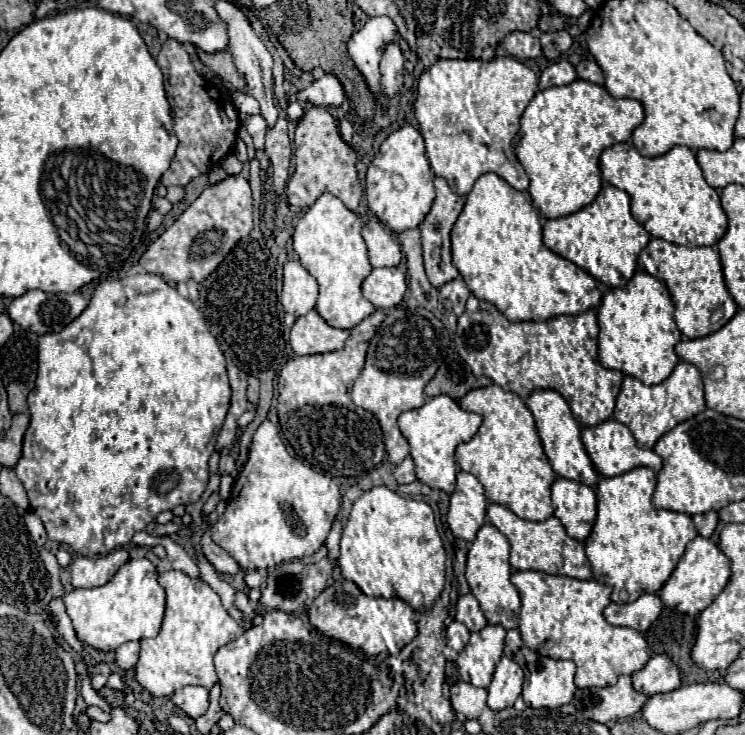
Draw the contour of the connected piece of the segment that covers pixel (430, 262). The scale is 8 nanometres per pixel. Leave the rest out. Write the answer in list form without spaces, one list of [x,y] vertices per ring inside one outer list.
[[[440,177],[434,179],[436,185],[436,199],[434,205],[430,209],[430,213],[426,215],[426,219],[420,225],[420,233],[422,233],[422,249],[424,249],[424,267],[426,267],[426,275],[430,279],[430,283],[434,287],[442,287],[444,283],[452,281],[458,277],[458,269],[452,265],[452,255],[450,255],[450,231],[458,219],[458,215],[464,209],[464,197],[452,193],[452,189],[448,187],[448,183]]]

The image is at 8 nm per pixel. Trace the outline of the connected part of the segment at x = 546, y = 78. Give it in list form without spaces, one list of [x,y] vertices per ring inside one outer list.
[[[560,59],[552,65],[548,65],[542,75],[540,75],[540,89],[546,89],[546,87],[552,87],[552,85],[568,85],[572,81],[578,79],[578,73],[576,73],[576,67],[566,61],[566,59]]]

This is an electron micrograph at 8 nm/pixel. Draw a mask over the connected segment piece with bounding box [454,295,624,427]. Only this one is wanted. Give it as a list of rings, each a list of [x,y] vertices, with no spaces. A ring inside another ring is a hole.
[[[474,295],[466,301],[466,311],[457,319],[454,345],[458,355],[470,365],[474,377],[488,377],[496,385],[500,385],[504,391],[516,393],[520,399],[528,399],[530,393],[538,389],[554,389],[558,391],[566,403],[570,405],[574,419],[580,423],[580,427],[596,427],[602,421],[608,421],[614,413],[616,397],[620,393],[620,385],[624,375],[620,371],[604,369],[598,363],[598,319],[596,313],[590,309],[582,315],[560,315],[550,321],[524,321],[524,323],[512,323],[508,321],[492,303],[476,299]]]

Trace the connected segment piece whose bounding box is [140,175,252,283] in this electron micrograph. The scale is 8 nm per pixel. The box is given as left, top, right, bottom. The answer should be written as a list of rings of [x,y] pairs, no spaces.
[[[230,175],[224,181],[216,183],[216,185],[208,185],[200,197],[176,219],[176,223],[172,223],[164,235],[160,235],[148,249],[146,253],[140,257],[140,265],[154,275],[160,275],[166,281],[174,281],[174,283],[184,283],[188,279],[194,279],[196,283],[200,283],[204,277],[208,277],[208,273],[212,273],[216,269],[216,265],[220,265],[220,261],[230,253],[230,249],[236,245],[236,241],[240,241],[240,237],[248,235],[252,231],[252,195],[250,195],[250,185],[242,175]]]

